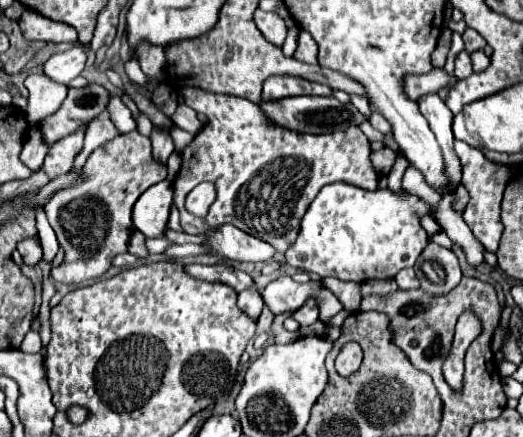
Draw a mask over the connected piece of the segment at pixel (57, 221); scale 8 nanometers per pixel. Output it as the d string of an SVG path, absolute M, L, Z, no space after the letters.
M137 130L119 134L93 150L81 170L81 182L61 190L45 206L47 220L57 234L59 246L65 250L63 264L51 270L51 278L61 284L77 286L85 280L103 276L111 268L113 258L127 252L133 232L133 204L149 186L165 178L167 166L163 162L155 162L151 140Z

